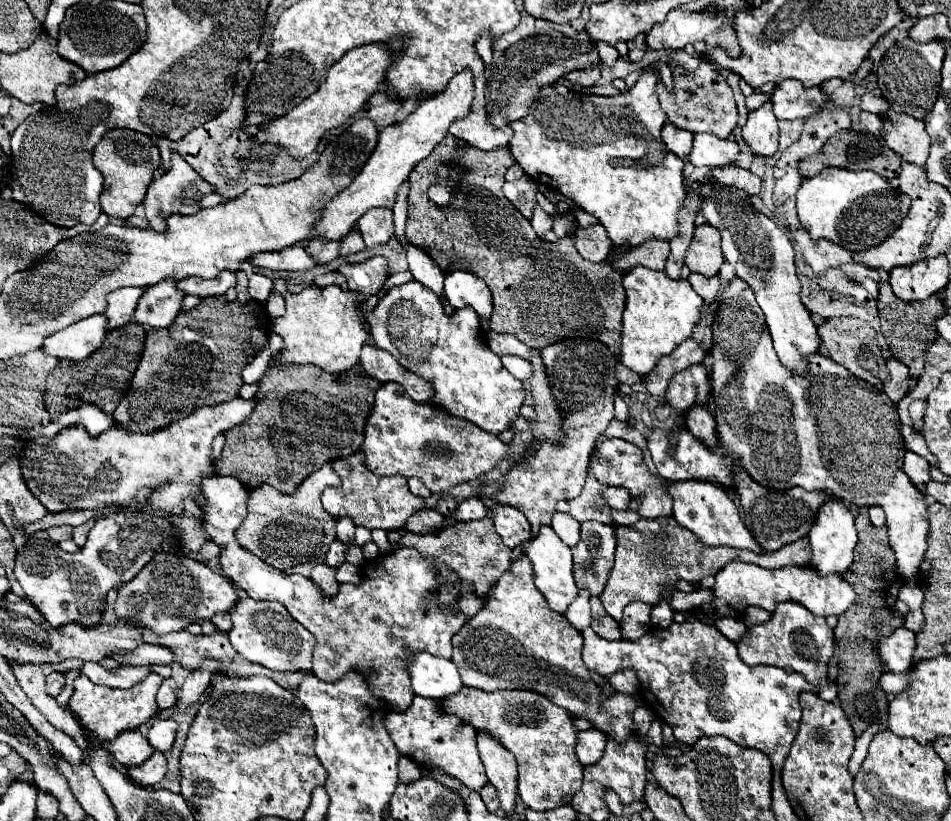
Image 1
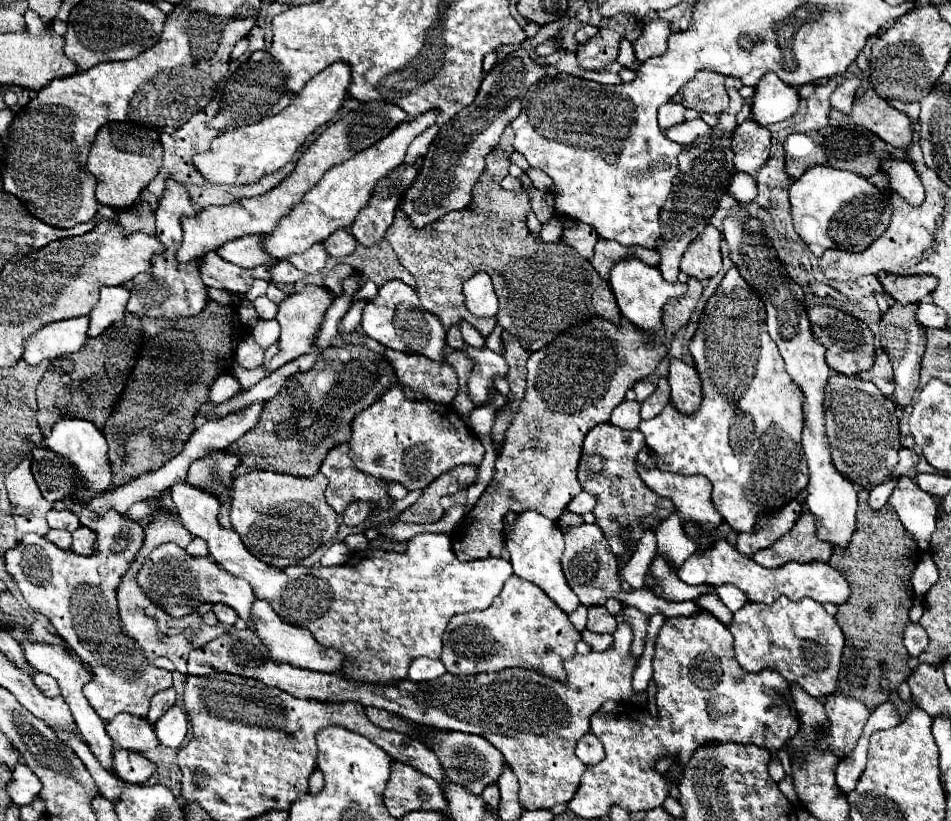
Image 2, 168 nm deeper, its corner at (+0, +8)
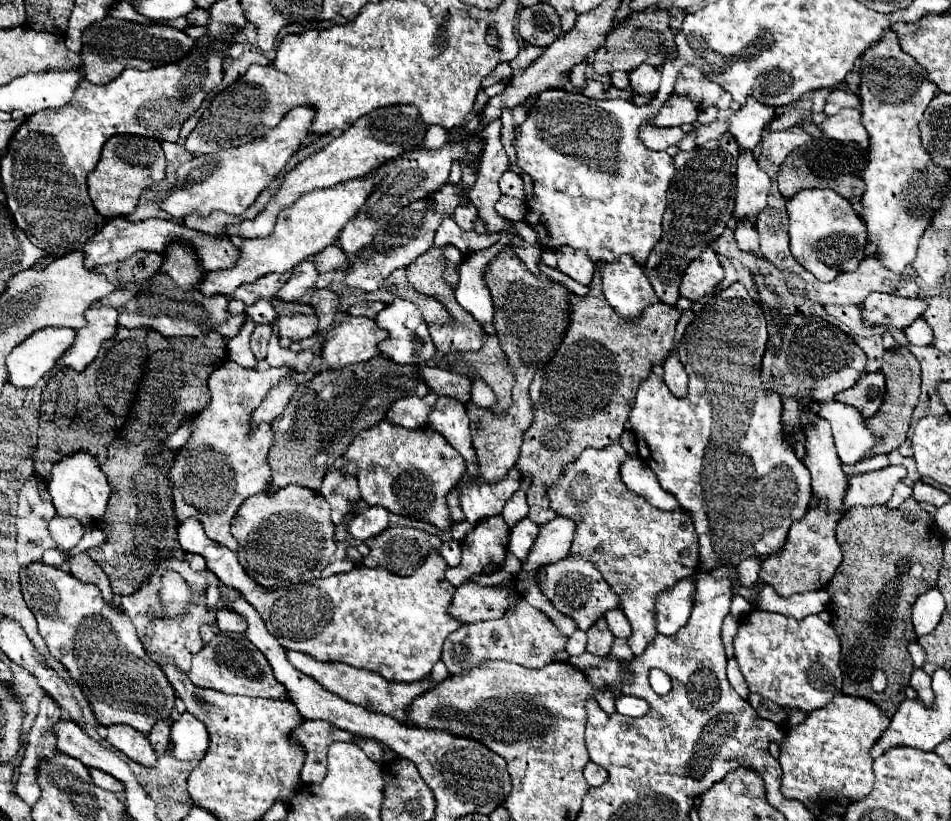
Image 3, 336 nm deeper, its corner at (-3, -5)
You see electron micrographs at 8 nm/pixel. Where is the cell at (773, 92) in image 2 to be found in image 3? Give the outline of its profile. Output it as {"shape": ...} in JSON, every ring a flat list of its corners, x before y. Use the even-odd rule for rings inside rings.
{"shape":[[751,96,747,104,729,118,729,134,735,136,739,146,753,150,761,142,765,128,769,128,777,118,779,114,775,106,763,104]]}

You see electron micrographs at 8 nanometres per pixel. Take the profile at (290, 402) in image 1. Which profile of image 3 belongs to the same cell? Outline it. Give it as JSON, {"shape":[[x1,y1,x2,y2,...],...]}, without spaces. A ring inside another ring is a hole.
{"shape":[[375,356,367,360,367,364,349,364,347,368,339,368,339,372,331,372,331,368,327,368,323,370,323,382,317,378,315,384,317,384,315,390,309,390,313,386,307,386,307,384,299,386,293,398,289,400,287,410,271,422,275,438,273,438,273,446,271,446,267,460,271,466,273,478,267,484,267,490,279,490,279,488,285,488,287,484,299,484,311,490,319,490,327,468,339,456,347,452,349,444,361,430,379,424,387,416,387,410,391,408,393,402,405,396,413,396,413,394,415,396,429,394,429,388,425,386,425,382,421,380,417,372,417,366,401,366,383,356]]}

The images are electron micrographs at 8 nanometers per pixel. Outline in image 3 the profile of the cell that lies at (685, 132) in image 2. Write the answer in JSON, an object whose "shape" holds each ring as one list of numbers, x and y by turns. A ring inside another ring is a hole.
{"shape":[[645,124,641,128,641,140,649,150,667,150,669,146,679,146,687,134,681,128,659,128]]}

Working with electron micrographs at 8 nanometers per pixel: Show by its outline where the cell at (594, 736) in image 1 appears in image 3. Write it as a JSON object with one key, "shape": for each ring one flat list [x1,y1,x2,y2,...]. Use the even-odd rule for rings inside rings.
{"shape":[[589,762,583,768,583,774,585,774,585,780,589,782,589,786,601,786,607,780,607,770,601,768,601,766,597,766,595,762]]}

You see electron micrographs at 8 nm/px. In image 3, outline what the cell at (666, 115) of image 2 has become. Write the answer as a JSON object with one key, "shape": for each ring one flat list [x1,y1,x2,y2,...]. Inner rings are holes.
{"shape":[[673,94,659,114,655,116,655,126,661,128,673,128,673,126,683,126,683,124,695,124,697,122,697,108,691,102,689,96,677,96]]}

